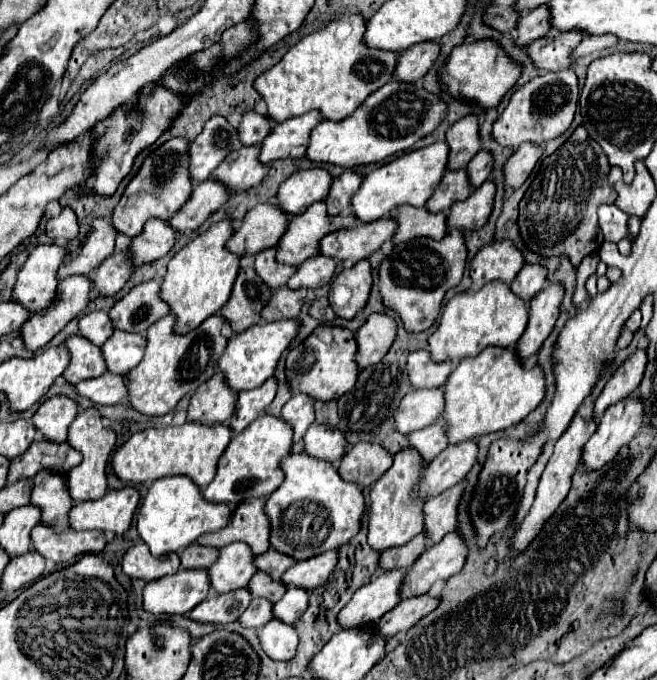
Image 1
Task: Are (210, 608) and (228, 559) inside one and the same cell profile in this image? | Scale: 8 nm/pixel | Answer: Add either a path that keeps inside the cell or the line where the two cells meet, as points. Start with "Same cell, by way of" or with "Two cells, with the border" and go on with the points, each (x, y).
Two cells, with the border (211, 595), (224, 596), (225, 593), (236, 592), (237, 589), (246, 588)

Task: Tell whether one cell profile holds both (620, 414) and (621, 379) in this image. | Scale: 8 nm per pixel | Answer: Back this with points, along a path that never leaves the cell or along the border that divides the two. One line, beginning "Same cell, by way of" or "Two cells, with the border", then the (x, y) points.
Two cells, with the border (598, 421), (602, 419), (607, 409), (612, 408), (613, 405), (620, 404), (621, 401), (628, 400), (630, 396), (637, 393)

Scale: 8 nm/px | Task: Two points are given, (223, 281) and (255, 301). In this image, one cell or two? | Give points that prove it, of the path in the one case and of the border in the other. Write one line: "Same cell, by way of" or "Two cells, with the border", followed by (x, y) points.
Two cells, with the border (218, 314), (229, 300), (233, 283), (240, 269), (241, 258)

